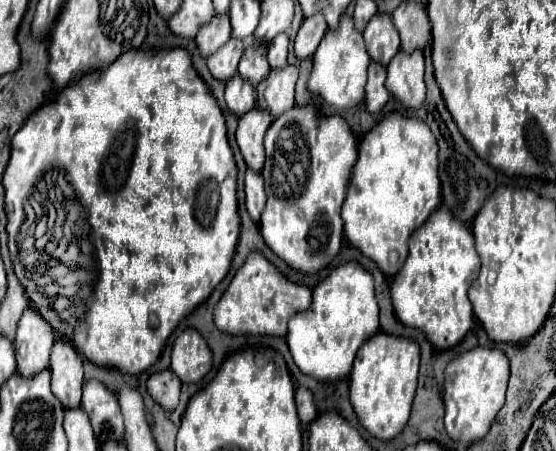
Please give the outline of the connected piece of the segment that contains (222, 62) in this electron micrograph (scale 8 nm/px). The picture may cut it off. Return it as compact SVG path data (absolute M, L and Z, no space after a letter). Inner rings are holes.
M230 38L230 42L226 42L226 46L218 48L214 54L210 54L206 58L208 70L214 78L226 82L228 78L232 78L236 74L238 68L238 60L244 52L244 44L238 38Z

